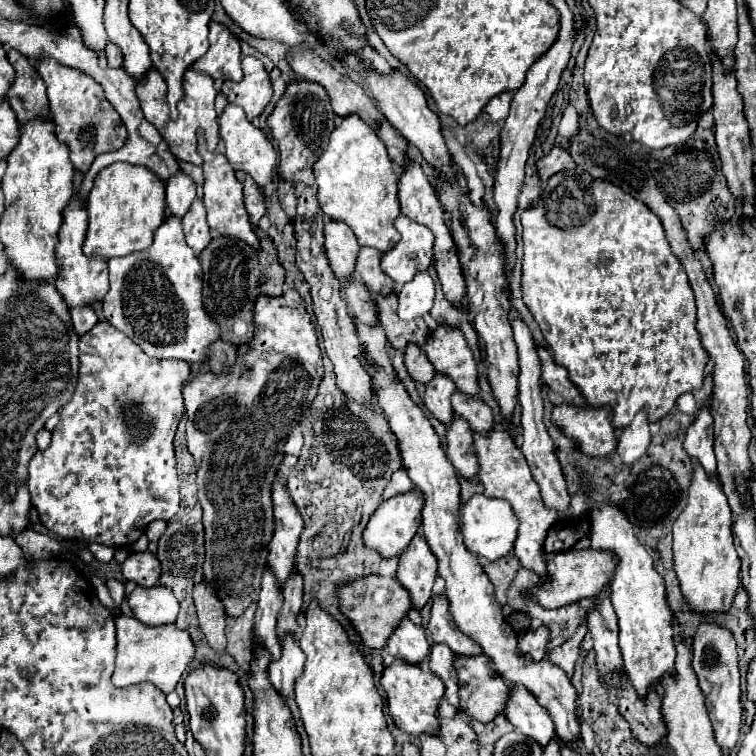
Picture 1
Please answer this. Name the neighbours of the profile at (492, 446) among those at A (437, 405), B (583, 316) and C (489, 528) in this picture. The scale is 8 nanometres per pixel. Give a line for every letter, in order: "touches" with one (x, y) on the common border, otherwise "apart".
A: apart
B: apart
C: touches (511, 511)

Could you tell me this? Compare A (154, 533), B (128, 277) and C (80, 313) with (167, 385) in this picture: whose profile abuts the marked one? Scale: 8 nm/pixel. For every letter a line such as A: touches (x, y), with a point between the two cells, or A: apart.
A: touches (153, 521)
B: touches (141, 347)
C: touches (89, 330)

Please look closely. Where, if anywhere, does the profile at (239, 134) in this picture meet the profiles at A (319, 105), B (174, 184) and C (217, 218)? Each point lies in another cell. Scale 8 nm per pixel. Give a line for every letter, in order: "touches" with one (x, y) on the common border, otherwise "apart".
A: touches (278, 155)
B: apart
C: touches (230, 163)

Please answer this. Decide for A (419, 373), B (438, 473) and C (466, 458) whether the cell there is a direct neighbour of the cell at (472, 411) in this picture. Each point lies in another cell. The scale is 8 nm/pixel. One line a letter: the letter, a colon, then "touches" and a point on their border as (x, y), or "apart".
A: apart
B: apart
C: touches (465, 421)

